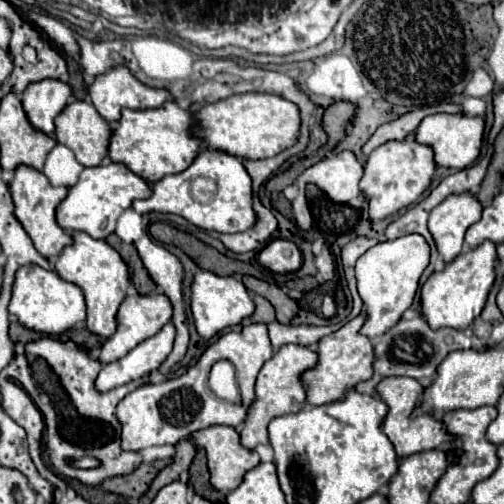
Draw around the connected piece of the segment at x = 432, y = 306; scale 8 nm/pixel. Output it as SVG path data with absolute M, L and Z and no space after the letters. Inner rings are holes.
M483 242L477 248L461 252L453 262L445 266L445 270L433 272L421 288L421 312L429 326L433 328L449 326L459 330L469 326L469 322L473 322L475 316L481 314L487 302L487 294L495 284L495 262L497 262L495 244Z

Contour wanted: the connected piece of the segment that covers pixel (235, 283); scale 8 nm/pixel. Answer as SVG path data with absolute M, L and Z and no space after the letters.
M199 270L195 274L191 286L191 312L195 320L195 328L203 340L213 338L227 326L239 324L243 318L249 318L255 312L255 304L245 288L245 284L235 276L217 276L207 270Z

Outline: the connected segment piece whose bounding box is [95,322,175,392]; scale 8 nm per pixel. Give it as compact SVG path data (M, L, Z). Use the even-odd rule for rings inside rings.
M169 322L155 336L143 340L139 346L135 346L123 358L103 364L103 368L95 380L95 388L101 392L107 392L111 388L123 386L131 380L151 374L169 356L171 348L173 348L173 340L175 340L175 326Z

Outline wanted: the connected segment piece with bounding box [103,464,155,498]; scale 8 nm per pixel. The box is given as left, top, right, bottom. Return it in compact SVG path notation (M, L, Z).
M145 464L145 466L139 466L133 474L105 480L103 488L127 498L141 498L147 492L153 478L155 476L147 476L147 464Z

